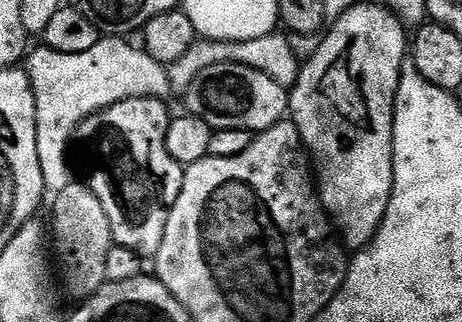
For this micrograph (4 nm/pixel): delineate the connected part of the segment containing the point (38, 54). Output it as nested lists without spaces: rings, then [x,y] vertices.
[[[102,38],[98,44],[91,46],[91,50],[83,50],[83,54],[63,54],[62,52],[56,52],[50,48],[44,46],[38,46],[37,49],[30,51],[27,56],[27,71],[29,74],[29,81],[33,87],[33,93],[35,94],[35,126],[37,127],[37,149],[39,150],[39,166],[43,170],[43,182],[45,183],[46,193],[56,194],[67,190],[67,186],[74,183],[75,176],[69,173],[69,139],[74,139],[77,127],[80,126],[89,116],[96,115],[97,112],[102,112],[103,109],[109,108],[112,104],[118,104],[124,100],[134,100],[140,96],[153,96],[155,90],[153,90],[153,71],[155,71],[155,65],[153,59],[144,52],[140,47],[132,48],[129,45],[130,41],[125,38]]]

